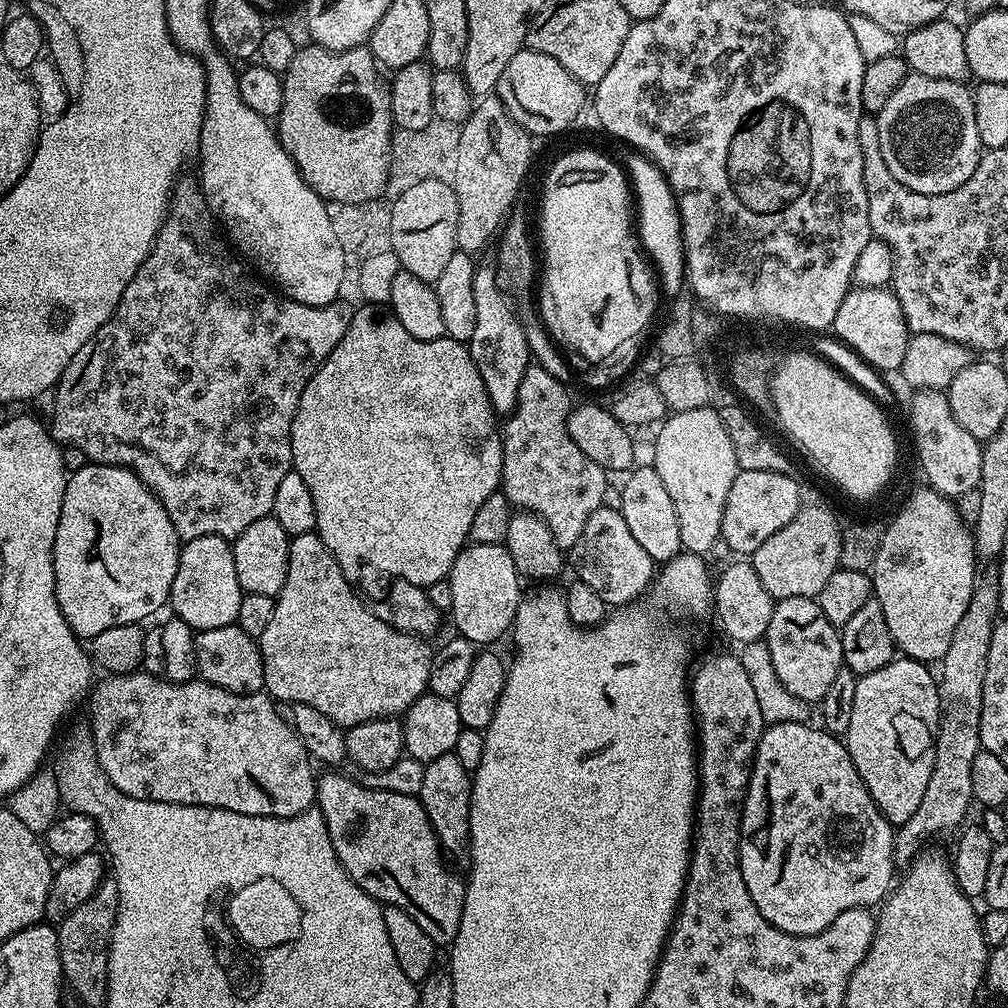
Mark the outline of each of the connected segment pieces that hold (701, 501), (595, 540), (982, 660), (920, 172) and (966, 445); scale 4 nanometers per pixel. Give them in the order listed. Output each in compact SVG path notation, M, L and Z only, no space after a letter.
M712 406L669 415L659 425L658 431L654 466L674 501L682 549L708 554L715 544L721 543L722 514L738 471L730 434L726 434L720 413Z
M603 506L590 516L585 529L582 530L581 537L578 538L578 542L574 542L574 546L570 549L570 568L571 564L573 570L576 571L575 577L590 586L602 598L604 604L610 608L620 608L639 599L651 585L656 572L656 562L635 541L630 526L626 525L626 520L622 518L620 512Z
M995 567L985 568L988 569L985 572L983 569L982 575L977 579L976 588L966 606L966 614L962 614L962 622L954 626L950 647L938 664L940 721L934 750L934 770L930 774L930 786L926 786L926 794L922 794L922 803L918 805L918 810L914 810L914 818L895 829L894 860L897 865L911 862L927 845L924 843L931 836L940 836L951 828L959 829L965 823L964 815L967 814L968 807L973 807L974 804L970 769L974 766L974 758L982 750L980 723L982 682L986 682L986 654L990 654L992 629L996 627L1001 615L1000 573Z
M910 74L904 79L902 86L894 90L890 102L882 106L882 110L876 116L878 143L882 146L882 158L886 158L886 166L890 166L890 174L894 174L894 178L898 178L902 186L923 196L937 196L962 186L962 182L966 182L966 178L974 174L982 149L978 138L978 126L974 122L973 89L967 88L966 85L967 83L959 80Z
M917 388L911 393L908 420L912 423L912 440L916 443L916 456L924 471L927 487L949 498L957 498L968 490L980 486L984 465L984 449L974 434L962 427L950 410L947 391L939 388Z

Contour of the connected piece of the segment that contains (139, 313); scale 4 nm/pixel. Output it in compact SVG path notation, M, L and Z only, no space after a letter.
M177 179L156 241L148 251L148 257L142 262L138 274L130 278L130 286L126 286L114 314L96 331L90 342L86 342L86 346L82 346L82 350L74 354L60 376L60 383L54 389L56 400L50 409L50 431L57 444L82 450L82 454L86 454L93 464L118 464L121 468L130 469L160 499L181 541L187 542L203 536L221 536L223 540L231 542L242 534L242 530L246 530L246 526L258 522L258 518L272 515L278 485L288 472L293 471L292 423L298 410L298 402L302 398L302 390L306 390L306 382L310 382L318 366L322 366L330 350L334 350L334 346L342 342L342 334L350 330L354 308L351 303L339 298L326 306L306 306L299 304L297 300L289 300L267 283L259 284L240 265L241 257L229 247L225 237L218 231L217 221L197 181L184 179Z

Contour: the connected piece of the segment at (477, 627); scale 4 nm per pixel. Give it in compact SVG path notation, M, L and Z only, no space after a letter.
M469 543L458 554L458 558L446 578L450 582L450 594L454 594L450 619L456 623L457 630L455 631L461 637L467 639L473 646L492 646L499 636L507 637L509 635L520 605L522 577L514 566L514 558L508 553L504 544Z

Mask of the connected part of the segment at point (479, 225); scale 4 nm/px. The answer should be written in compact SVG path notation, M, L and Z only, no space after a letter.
M495 94L481 96L472 105L472 113L460 125L458 170L450 182L458 198L458 234L456 246L461 252L477 254L501 231L506 217L517 203L516 195L532 164L533 137L506 110Z

